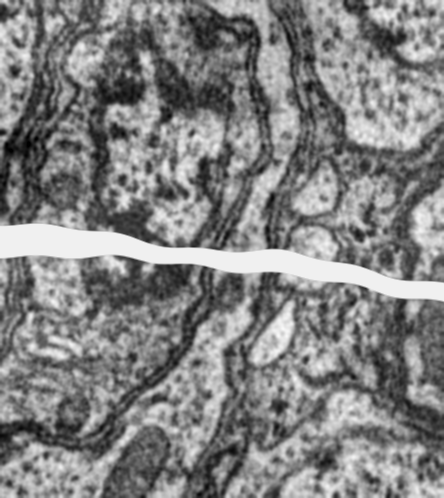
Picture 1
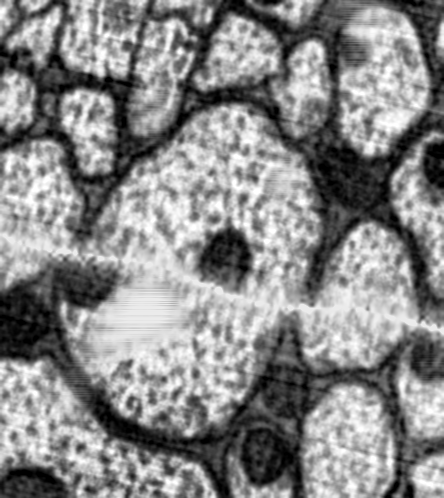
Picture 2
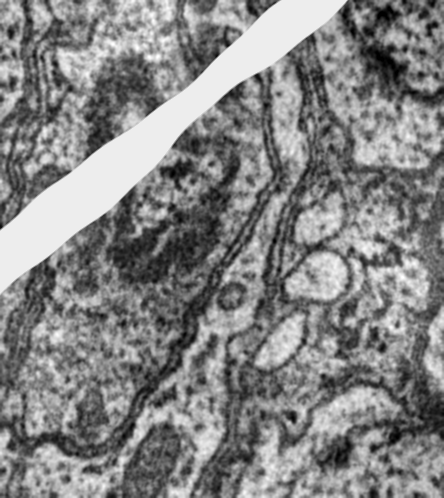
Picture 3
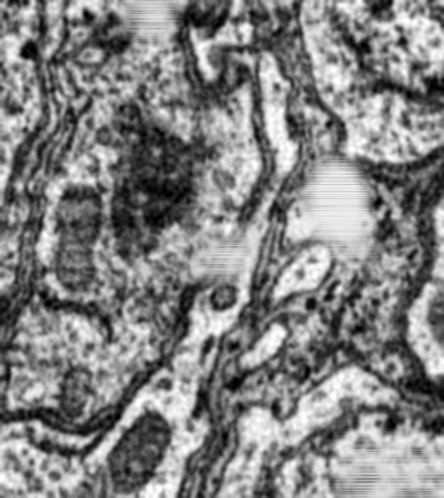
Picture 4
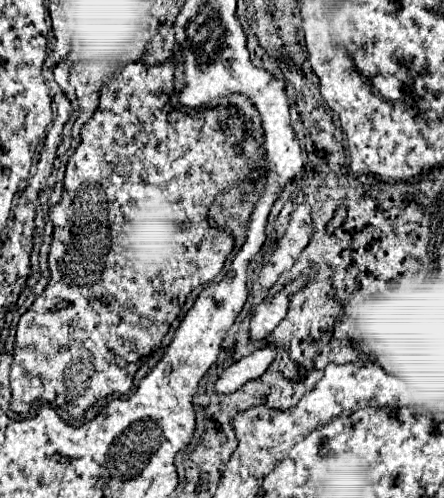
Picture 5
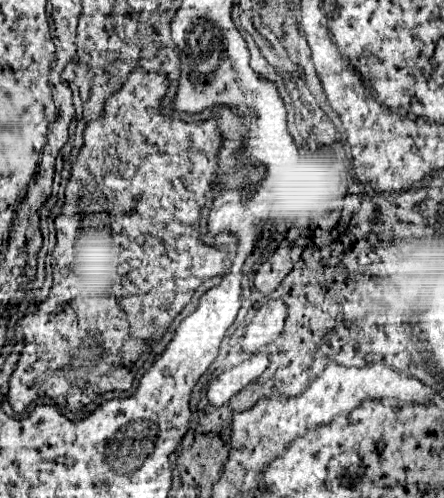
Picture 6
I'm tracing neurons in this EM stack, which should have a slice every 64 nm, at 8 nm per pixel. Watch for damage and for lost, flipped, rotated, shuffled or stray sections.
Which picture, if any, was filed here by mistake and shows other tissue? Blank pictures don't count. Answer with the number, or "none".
2

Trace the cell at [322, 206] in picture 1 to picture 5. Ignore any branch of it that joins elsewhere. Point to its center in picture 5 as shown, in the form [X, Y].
[298, 235]

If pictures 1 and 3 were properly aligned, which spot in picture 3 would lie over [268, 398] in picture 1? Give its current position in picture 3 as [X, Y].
[281, 400]

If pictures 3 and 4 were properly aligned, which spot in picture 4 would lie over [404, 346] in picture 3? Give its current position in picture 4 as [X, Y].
[384, 324]

